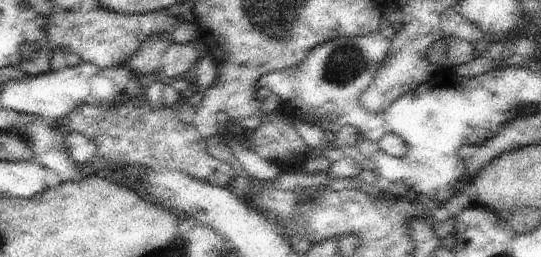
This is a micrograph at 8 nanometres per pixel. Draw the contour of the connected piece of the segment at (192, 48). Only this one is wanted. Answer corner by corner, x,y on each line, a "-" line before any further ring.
172,42
162,58
161,75
170,78
191,77
198,61
198,50
193,42
190,44

